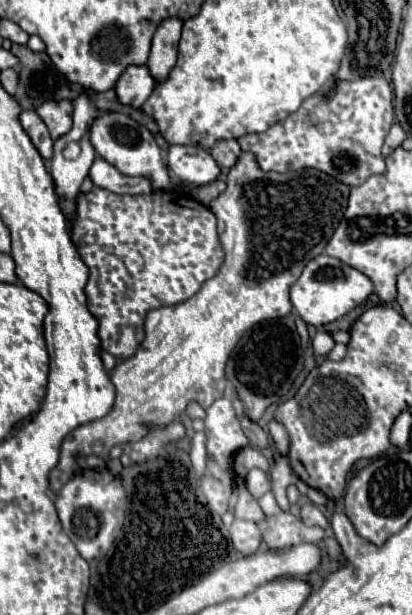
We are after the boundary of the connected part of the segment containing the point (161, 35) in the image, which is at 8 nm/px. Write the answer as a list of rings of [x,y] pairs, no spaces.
[[[167,18],[165,22],[159,24],[153,36],[153,46],[151,46],[151,56],[147,60],[147,68],[157,84],[167,80],[169,72],[173,70],[177,62],[177,42],[181,38],[181,26],[183,26],[181,20]]]

